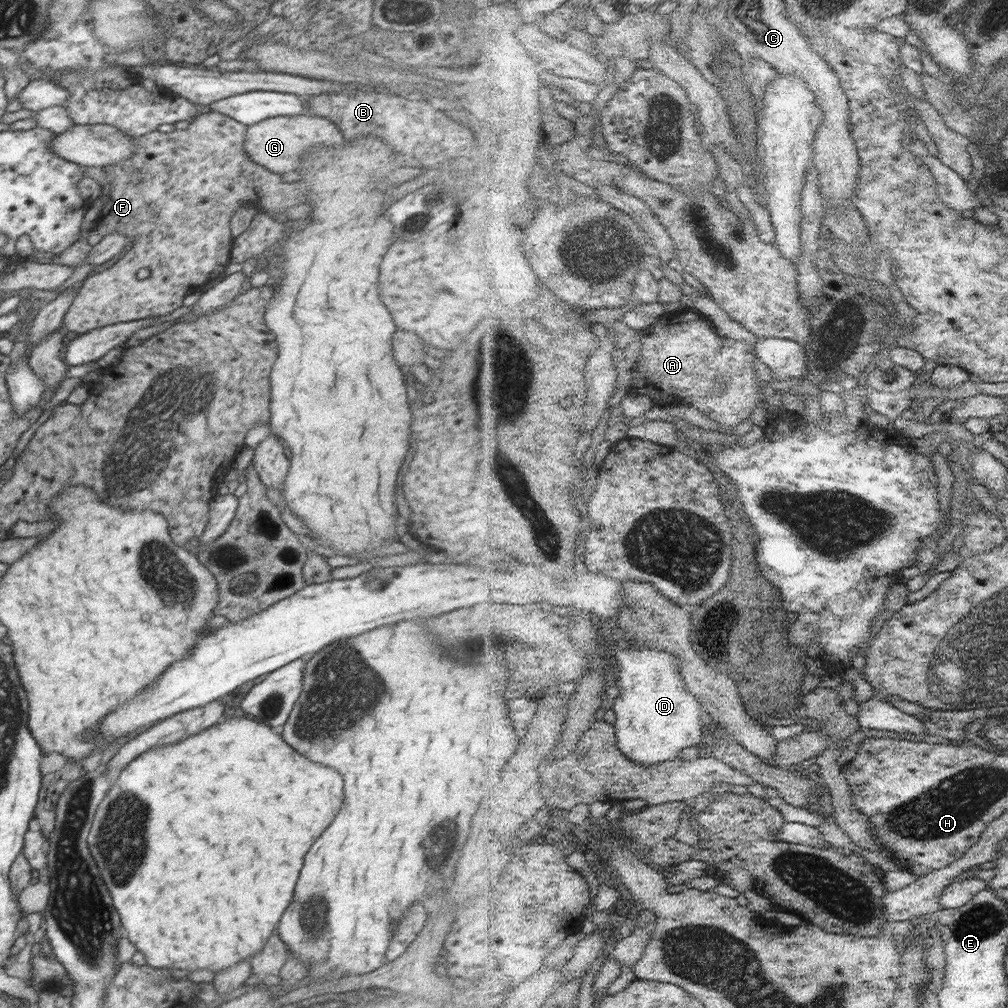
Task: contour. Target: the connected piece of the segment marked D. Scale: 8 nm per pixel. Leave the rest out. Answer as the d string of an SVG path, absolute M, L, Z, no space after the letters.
M659 648L614 650L621 666L620 694L614 700L620 750L643 765L660 764L680 756L684 748L701 747L705 738L702 714L706 710L691 691L681 671L681 660Z

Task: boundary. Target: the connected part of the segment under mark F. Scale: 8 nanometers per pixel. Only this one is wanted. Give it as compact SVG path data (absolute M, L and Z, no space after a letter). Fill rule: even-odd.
M211 111L209 114L198 114L193 118L190 126L182 130L182 144L174 144L174 152L170 152L170 168L166 168L165 175L160 171L154 170L153 160L144 150L142 150L142 152L138 151L137 154L135 150L135 154L133 154L129 160L125 160L125 162L113 164L113 166L110 167L103 167L104 171L107 172L108 179L110 179L110 181L111 179L113 180L113 187L111 187L110 182L108 187L106 187L110 188L109 190L102 189L102 209L98 218L93 222L90 231L96 229L102 236L106 236L108 233L122 233L127 236L127 246L123 248L125 252L122 252L122 256L118 256L117 262L114 264L106 264L106 268L102 268L102 272L98 272L98 274L89 276L84 280L83 286L78 289L75 299L65 314L63 320L64 331L69 330L75 334L84 334L96 328L102 328L116 323L130 322L148 317L161 317L162 315L170 314L177 308L180 308L180 306L183 306L186 296L190 293L203 289L206 282L224 275L226 268L231 262L231 244L233 241L231 235L231 219L235 215L235 212L237 212L241 206L254 204L254 202L258 200L258 198L256 198L258 188L260 188L260 190L264 188L264 192L272 192L272 190L282 182L281 175L275 174L271 170L260 166L260 164L255 163L248 156L244 147L246 128L246 125L216 111ZM142 268L150 270L150 276L148 276L146 280L138 280L136 277L138 271Z

